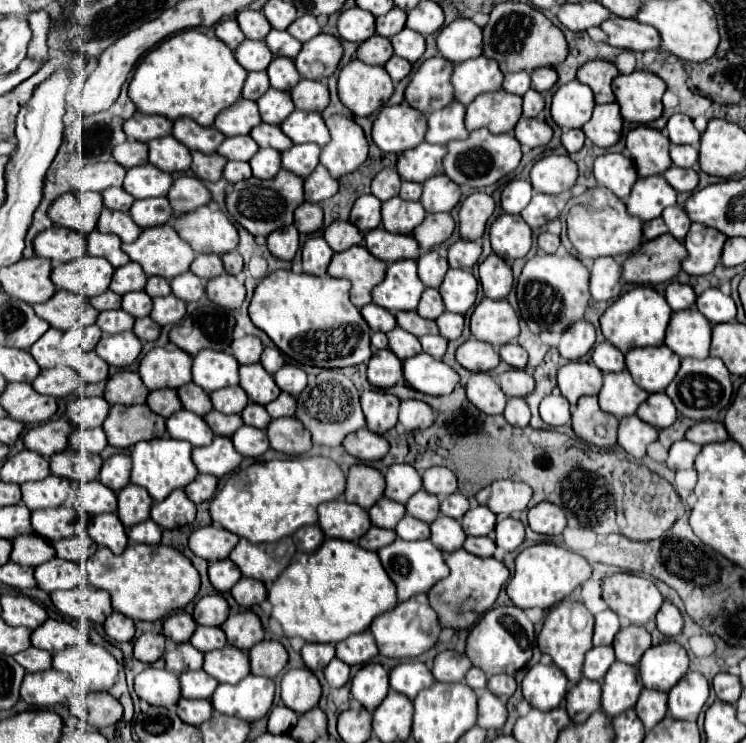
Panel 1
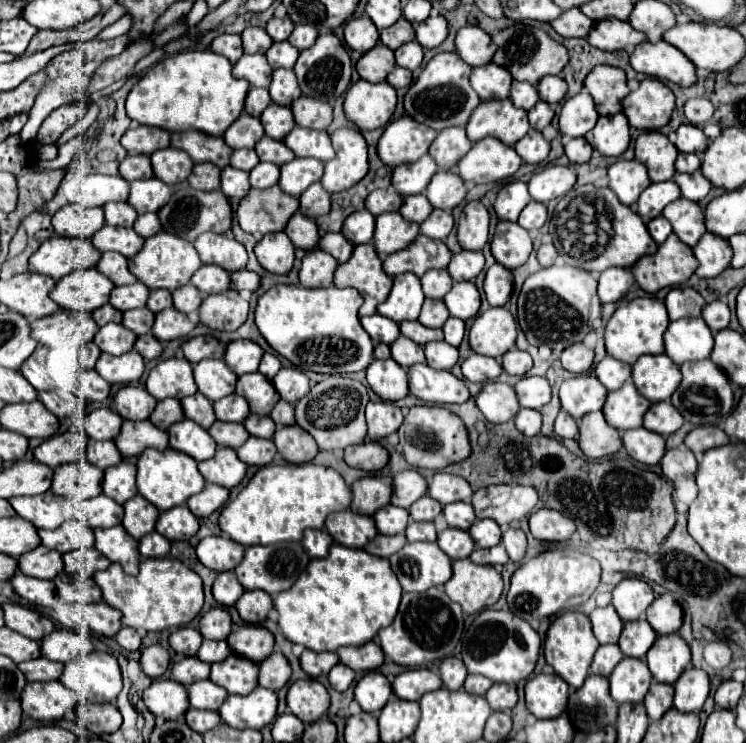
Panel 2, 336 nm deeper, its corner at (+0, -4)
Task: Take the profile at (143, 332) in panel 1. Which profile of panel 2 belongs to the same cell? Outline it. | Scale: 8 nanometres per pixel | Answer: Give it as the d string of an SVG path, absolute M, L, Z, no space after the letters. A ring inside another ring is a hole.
M144 334L144 336L140 336L136 340L134 350L140 352L140 356L144 360L154 360L154 358L158 358L162 354L162 344L152 334Z

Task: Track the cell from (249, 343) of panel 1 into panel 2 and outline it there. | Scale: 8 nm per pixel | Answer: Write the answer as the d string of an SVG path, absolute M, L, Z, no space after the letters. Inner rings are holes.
M234 340L226 348L224 362L238 376L242 376L242 374L258 370L262 354L264 354L264 350L256 342L252 342L252 340Z

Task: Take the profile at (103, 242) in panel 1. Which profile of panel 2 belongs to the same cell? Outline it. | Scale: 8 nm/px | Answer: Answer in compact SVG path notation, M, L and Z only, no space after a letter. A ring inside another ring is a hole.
M106 252L102 254L98 266L96 266L104 276L108 276L112 280L112 284L116 286L126 286L126 284L134 284L138 278L128 270L128 258L124 258L122 254L116 252Z

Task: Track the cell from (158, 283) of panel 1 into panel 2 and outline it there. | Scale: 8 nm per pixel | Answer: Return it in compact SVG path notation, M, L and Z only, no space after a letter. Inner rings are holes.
M152 290L148 298L148 308L156 314L164 308L172 308L172 294L168 290Z

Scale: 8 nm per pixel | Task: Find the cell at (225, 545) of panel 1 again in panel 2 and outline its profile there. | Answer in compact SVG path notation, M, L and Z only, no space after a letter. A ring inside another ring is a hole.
M210 536L210 538L200 540L196 554L198 554L198 560L210 570L224 572L240 564L240 560L244 558L244 546L224 536Z

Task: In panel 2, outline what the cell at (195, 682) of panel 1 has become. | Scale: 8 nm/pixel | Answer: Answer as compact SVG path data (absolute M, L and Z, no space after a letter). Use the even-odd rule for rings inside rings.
M202 680L202 682L192 684L188 688L188 694L190 694L190 704L198 710L218 710L220 704L228 696L228 692L224 688L216 686L210 680Z

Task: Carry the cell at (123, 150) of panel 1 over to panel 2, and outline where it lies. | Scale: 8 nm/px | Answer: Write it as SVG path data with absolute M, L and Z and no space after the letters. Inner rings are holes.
M128 154L124 162L120 164L120 176L128 182L132 180L146 180L152 178L152 166L150 166L150 156L144 154Z

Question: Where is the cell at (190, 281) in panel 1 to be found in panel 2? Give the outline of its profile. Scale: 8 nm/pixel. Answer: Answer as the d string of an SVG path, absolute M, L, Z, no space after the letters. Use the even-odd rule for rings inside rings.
M186 284L186 286L178 288L178 290L174 290L172 298L174 298L174 308L176 310L180 310L184 314L190 314L190 312L200 308L204 296L192 284Z

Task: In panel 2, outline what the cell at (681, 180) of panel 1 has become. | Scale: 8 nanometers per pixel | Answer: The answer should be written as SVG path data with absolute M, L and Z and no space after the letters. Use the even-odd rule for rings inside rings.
M700 170L694 174L674 174L674 182L680 186L682 196L694 202L700 202L702 198L706 198L706 194L712 188L712 184L702 176Z

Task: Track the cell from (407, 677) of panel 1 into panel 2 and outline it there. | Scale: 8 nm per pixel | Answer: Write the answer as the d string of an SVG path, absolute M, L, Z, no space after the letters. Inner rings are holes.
M414 668L404 670L392 682L392 690L402 700L420 700L422 694L442 688L442 680L428 668Z

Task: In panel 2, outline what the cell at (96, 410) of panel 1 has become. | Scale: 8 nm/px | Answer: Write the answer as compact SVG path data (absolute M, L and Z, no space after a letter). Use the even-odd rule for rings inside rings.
M98 408L84 416L84 428L92 440L114 440L120 434L122 418L110 408Z

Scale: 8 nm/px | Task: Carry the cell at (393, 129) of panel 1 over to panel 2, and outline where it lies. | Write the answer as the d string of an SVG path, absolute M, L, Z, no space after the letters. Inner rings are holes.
M402 116L386 126L378 142L378 156L386 166L392 168L410 164L428 154L434 138L436 130L412 120L410 116Z

